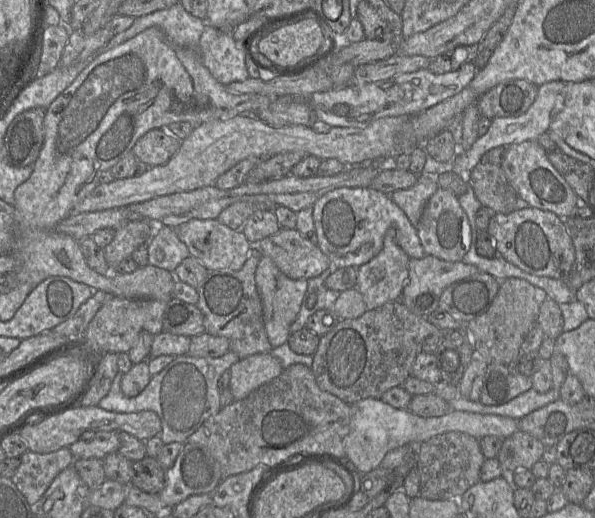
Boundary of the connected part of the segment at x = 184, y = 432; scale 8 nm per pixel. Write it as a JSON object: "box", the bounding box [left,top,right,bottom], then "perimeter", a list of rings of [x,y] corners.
{"box":[98,351,240,443],"perimeter":[[[232,351],[217,358],[194,357],[189,354],[177,356],[161,372],[152,376],[145,389],[135,397],[127,397],[122,392],[123,373],[118,372],[108,394],[100,400],[98,406],[116,413],[154,411],[161,420],[160,437],[163,443],[185,443],[207,419],[221,410],[219,379],[240,359]]]}

